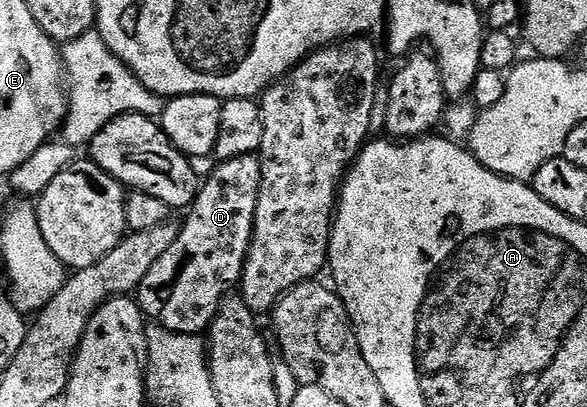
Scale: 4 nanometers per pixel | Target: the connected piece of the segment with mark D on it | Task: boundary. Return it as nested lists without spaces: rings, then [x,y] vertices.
[[[257,155],[241,156],[215,163],[210,177],[201,181],[198,196],[185,213],[186,221],[181,221],[176,242],[144,274],[144,282],[138,287],[136,299],[143,313],[155,325],[170,332],[183,332],[186,336],[205,333],[216,314],[222,308],[223,300],[235,291],[241,281],[246,265],[246,255],[254,233],[256,202],[260,194],[260,162]]]

